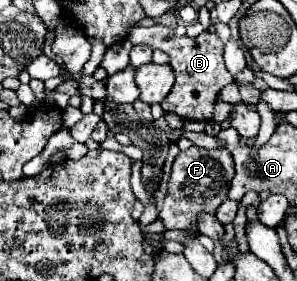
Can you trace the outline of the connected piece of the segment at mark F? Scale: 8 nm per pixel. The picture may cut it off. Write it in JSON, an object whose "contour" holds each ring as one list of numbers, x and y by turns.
{"contour":[[192,146,180,152,172,164,172,174,168,180,168,190,158,212,164,228,190,228,198,222,200,212,216,214,218,206,228,198,228,186,234,178,234,162,226,148,206,150]]}

